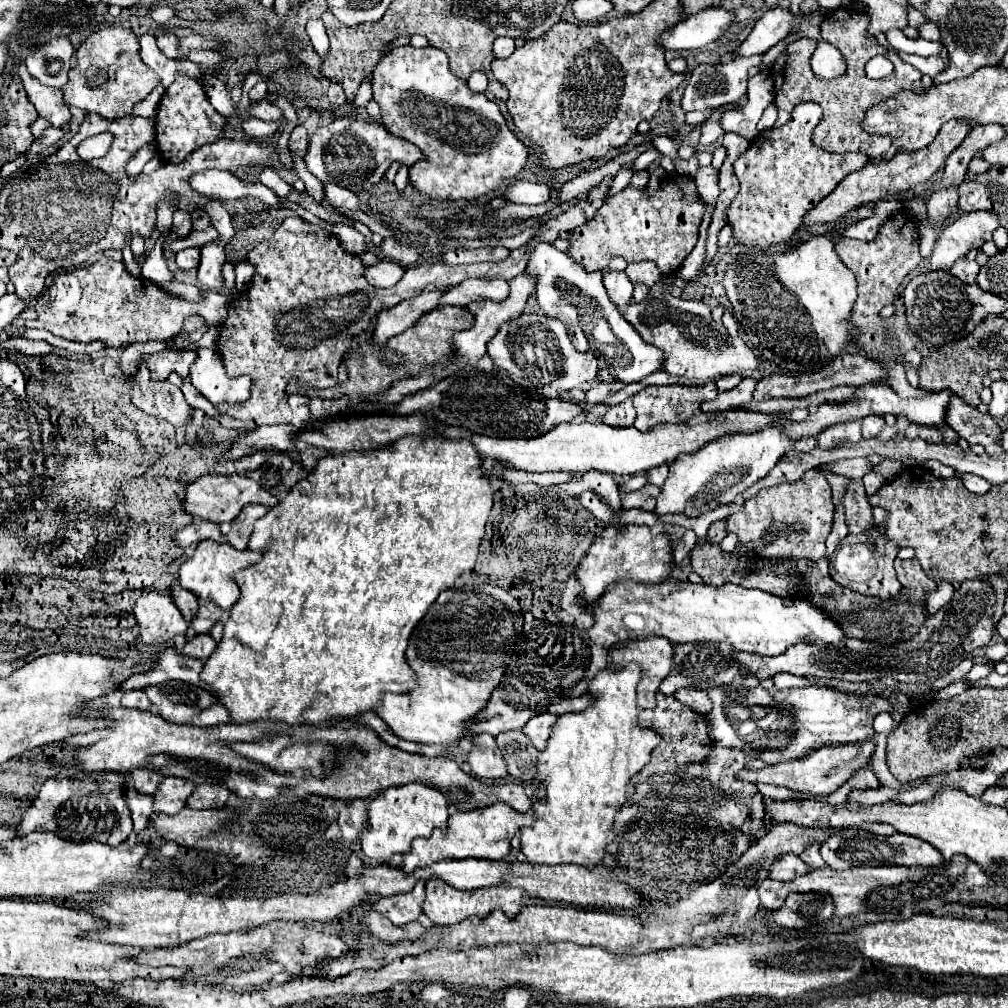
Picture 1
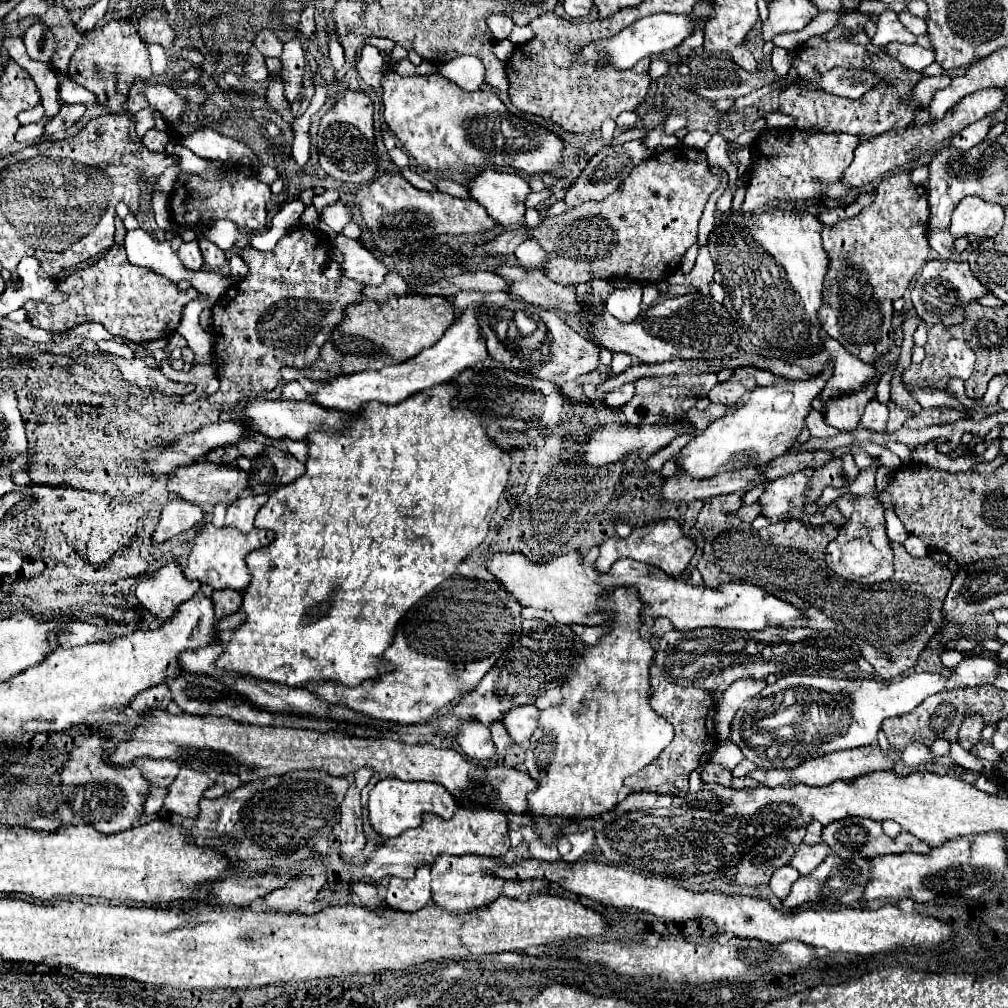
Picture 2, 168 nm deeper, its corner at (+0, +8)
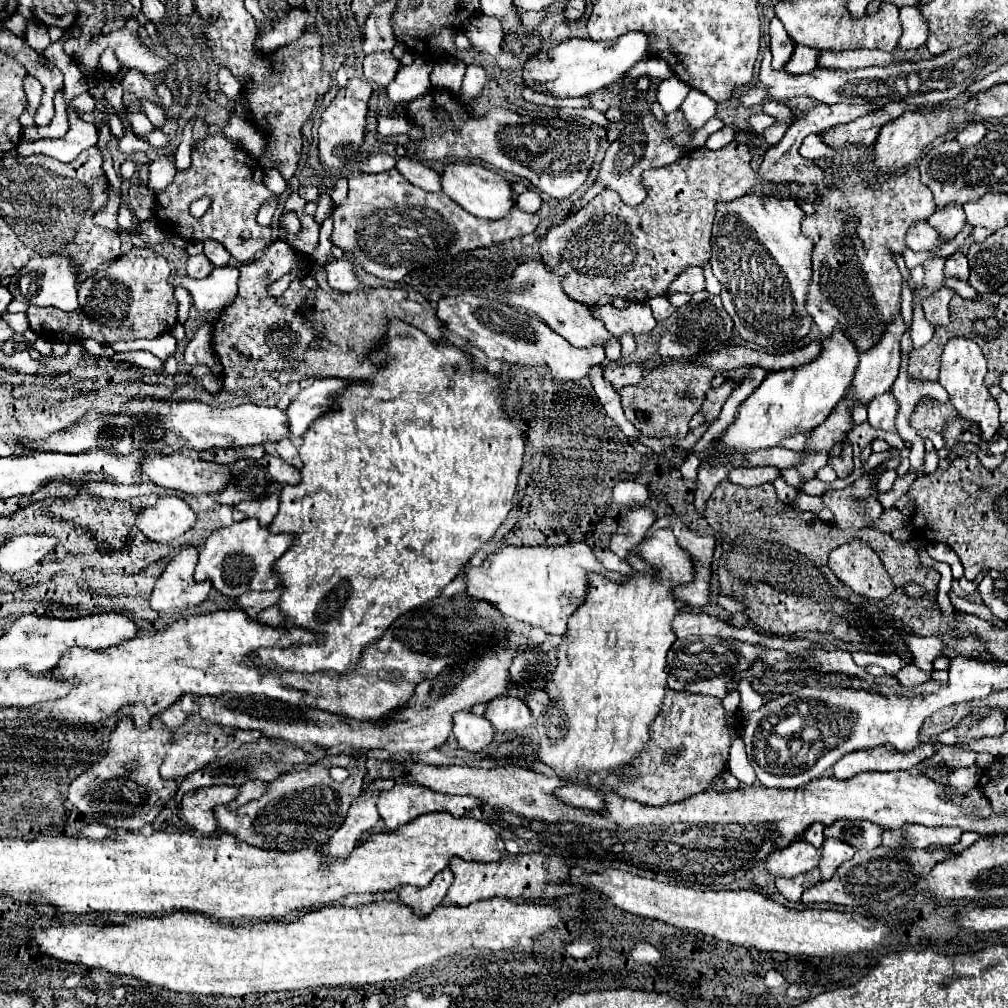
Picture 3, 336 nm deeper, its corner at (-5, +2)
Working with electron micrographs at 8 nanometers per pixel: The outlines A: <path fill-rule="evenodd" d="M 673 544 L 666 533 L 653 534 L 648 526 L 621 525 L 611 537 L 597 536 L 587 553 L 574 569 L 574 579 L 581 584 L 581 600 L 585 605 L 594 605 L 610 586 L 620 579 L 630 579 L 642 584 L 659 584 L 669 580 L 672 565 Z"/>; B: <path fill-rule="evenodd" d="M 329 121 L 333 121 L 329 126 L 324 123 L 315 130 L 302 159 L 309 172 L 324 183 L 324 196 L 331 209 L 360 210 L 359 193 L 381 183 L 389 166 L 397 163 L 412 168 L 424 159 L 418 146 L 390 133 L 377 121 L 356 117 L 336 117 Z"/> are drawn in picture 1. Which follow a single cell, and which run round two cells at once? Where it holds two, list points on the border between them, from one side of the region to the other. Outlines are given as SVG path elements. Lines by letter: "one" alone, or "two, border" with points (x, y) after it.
A: one
B: two, border (324, 183), (335, 183), (357, 195)

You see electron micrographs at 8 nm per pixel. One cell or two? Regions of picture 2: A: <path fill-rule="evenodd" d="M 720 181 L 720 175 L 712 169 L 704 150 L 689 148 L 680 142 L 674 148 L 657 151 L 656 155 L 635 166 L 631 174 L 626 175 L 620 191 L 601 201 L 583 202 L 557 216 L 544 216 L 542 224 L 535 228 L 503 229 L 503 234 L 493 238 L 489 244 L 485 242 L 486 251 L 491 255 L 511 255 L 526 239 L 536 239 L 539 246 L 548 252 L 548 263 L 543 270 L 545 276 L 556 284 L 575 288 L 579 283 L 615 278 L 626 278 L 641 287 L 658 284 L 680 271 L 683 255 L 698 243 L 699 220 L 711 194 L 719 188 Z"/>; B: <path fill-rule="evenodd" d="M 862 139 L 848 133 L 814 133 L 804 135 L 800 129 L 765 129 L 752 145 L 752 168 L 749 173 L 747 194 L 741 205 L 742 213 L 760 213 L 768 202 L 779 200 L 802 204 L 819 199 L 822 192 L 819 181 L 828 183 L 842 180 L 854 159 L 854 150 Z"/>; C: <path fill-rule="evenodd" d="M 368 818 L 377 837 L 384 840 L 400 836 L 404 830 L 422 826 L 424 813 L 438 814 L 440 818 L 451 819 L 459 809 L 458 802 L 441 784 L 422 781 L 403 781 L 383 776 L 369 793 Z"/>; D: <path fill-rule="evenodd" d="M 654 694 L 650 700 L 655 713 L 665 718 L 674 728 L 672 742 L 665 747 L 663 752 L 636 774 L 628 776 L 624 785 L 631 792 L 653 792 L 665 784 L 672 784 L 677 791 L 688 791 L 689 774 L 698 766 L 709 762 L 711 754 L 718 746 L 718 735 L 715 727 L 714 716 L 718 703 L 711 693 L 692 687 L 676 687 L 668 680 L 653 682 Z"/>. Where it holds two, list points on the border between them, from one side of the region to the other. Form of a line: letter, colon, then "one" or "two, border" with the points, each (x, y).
A: one
B: one
C: one
D: one

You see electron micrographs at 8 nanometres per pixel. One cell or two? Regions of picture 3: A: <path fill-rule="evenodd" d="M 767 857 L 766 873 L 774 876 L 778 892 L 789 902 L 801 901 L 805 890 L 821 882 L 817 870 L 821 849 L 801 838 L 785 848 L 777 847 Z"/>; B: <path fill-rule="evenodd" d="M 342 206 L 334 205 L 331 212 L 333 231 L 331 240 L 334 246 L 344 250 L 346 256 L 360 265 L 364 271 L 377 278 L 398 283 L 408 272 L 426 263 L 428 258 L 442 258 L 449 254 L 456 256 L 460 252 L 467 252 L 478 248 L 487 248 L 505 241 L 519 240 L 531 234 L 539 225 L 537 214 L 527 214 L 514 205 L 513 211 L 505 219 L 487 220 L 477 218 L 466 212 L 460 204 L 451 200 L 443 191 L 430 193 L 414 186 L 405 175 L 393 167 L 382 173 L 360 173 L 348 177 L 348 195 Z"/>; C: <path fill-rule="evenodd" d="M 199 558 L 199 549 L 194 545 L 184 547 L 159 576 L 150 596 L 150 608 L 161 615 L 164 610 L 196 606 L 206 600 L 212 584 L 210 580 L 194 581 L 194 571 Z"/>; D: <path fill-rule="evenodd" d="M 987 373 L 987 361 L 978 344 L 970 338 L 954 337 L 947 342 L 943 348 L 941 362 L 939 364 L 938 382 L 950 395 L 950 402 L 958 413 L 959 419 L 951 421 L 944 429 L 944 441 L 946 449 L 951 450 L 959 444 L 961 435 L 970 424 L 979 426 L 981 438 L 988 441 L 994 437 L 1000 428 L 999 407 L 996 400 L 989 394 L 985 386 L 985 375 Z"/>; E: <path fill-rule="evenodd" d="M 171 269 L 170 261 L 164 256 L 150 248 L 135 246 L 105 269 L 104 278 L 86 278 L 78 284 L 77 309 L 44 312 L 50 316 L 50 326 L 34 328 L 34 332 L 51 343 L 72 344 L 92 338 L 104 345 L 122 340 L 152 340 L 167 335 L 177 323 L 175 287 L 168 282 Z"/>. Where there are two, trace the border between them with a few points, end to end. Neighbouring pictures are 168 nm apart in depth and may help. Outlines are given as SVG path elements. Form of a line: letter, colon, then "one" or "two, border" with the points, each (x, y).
A: two, border (816, 868), (813, 867), (788, 878), (779, 876), (775, 879)
B: one
C: one
D: one
E: one

